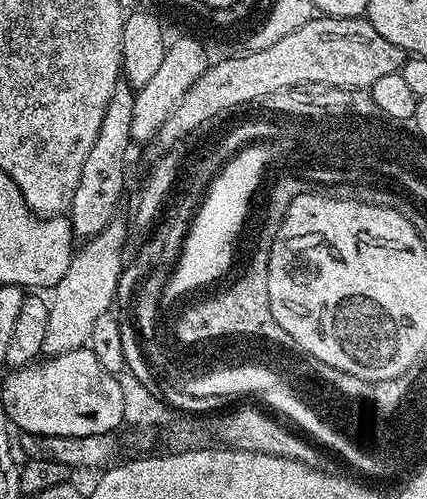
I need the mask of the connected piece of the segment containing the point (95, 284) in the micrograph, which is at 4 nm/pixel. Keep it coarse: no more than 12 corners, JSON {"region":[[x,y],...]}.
{"region":[[126,226],[75,249],[48,298],[42,354],[83,349],[111,313]]}

